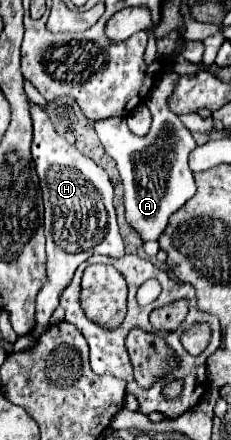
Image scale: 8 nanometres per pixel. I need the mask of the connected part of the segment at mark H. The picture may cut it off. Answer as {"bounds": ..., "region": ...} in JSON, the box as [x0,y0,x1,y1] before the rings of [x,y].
{"bounds":[30,103,124,325],"region":[[[30,103],[30,117],[34,125],[32,159],[44,195],[44,229],[46,229],[46,255],[48,255],[48,283],[36,297],[36,325],[48,325],[54,309],[58,307],[60,291],[70,283],[76,267],[92,255],[110,255],[120,259],[124,243],[116,223],[112,205],[112,183],[102,167],[84,157],[76,147],[68,147],[64,137],[58,137],[46,111]]]}

